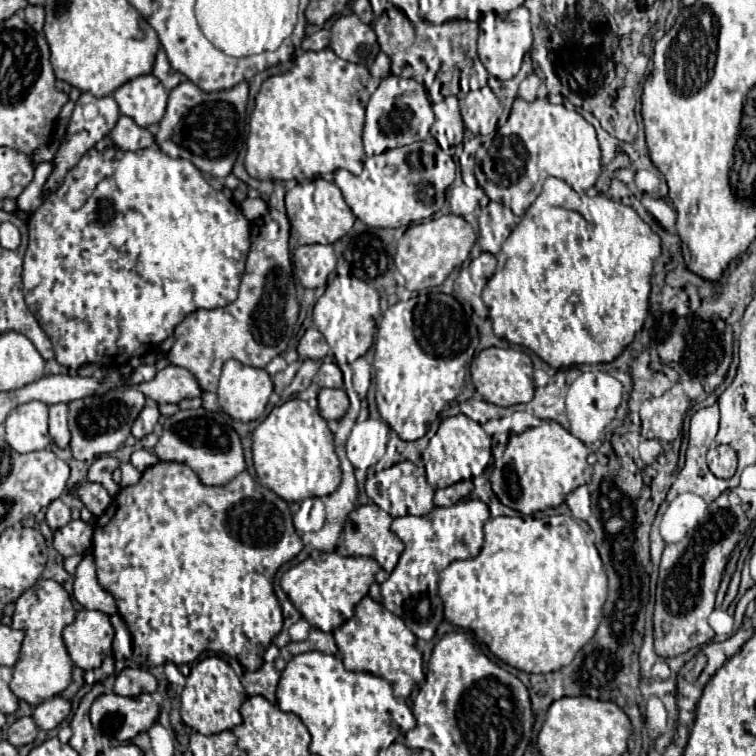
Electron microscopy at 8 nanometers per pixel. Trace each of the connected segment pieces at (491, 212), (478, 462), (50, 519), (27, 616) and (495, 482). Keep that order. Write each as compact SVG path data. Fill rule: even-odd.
M490 201L478 216L478 226L480 226L478 246L482 248L482 252L498 254L517 221L518 218L509 208Z
M464 414L444 418L440 422L438 432L434 434L434 438L429 441L422 454L428 484L432 488L446 488L446 486L452 486L460 480L472 480L480 476L490 463L490 454L479 452L492 452L492 439L482 430L482 426L478 422L470 420Z
M60 498L54 500L54 502L48 506L48 510L46 510L46 522L48 522L48 526L50 526L52 530L58 530L58 528L66 526L70 520L72 520L72 518L70 518L70 508L68 508Z
M38 580L30 590L26 590L16 600L16 610L12 616L12 628L24 632L24 642L20 658L14 664L14 676L10 690L24 702L36 706L48 698L58 696L66 690L72 680L72 662L66 652L62 630L74 622L74 608L68 592L56 580Z
M544 420L522 434L510 436L504 456L494 462L490 484L504 506L522 514L534 514L546 508L560 506L572 490L586 482L586 458L588 448L582 442L578 442L578 438L574 438L558 422Z

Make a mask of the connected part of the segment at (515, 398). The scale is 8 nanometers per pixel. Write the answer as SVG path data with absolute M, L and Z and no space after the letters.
M486 348L482 350L470 364L472 382L476 386L476 392L496 406L514 406L522 402L530 402L534 396L534 368L532 360L526 352L514 350L514 348Z

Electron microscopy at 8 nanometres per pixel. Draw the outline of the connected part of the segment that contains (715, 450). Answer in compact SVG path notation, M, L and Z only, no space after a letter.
M714 444L708 450L708 468L718 478L732 478L736 472L736 454L730 446Z

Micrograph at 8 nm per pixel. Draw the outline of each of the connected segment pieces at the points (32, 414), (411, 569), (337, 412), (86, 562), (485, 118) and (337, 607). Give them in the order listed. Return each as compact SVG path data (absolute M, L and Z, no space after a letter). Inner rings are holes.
M26 402L16 406L6 418L6 442L20 454L50 446L48 406L44 402Z
M464 500L464 502L456 502L454 506L448 508L434 508L432 510L432 520L428 516L402 516L402 518L394 518L392 522L392 532L404 542L404 552L400 556L400 562L396 564L394 572L390 574L390 578L380 586L380 594L382 594L382 604L396 614L398 618L402 618L406 622L406 626L422 640L430 640L436 632L436 626L442 622L442 600L438 596L438 576L440 572L452 564L454 560L470 560L474 556L478 556L482 544L484 544L484 532L482 526L484 522L490 518L490 510L482 500Z
M322 388L318 394L318 410L324 420L340 420L350 408L348 396L344 390Z
M86 552L76 568L74 596L86 610L98 610L106 616L114 616L118 612L114 606L114 598L110 598L110 594L106 594L106 590L98 586L92 552Z
M486 86L470 90L464 98L466 110L462 110L462 118L466 128L472 134L491 134L496 132L498 118L502 114L502 106L494 92Z
M314 552L304 562L284 572L280 586L300 614L324 632L334 632L342 622L352 618L354 606L368 594L374 574L380 570L378 562L368 556L338 556L336 552Z

